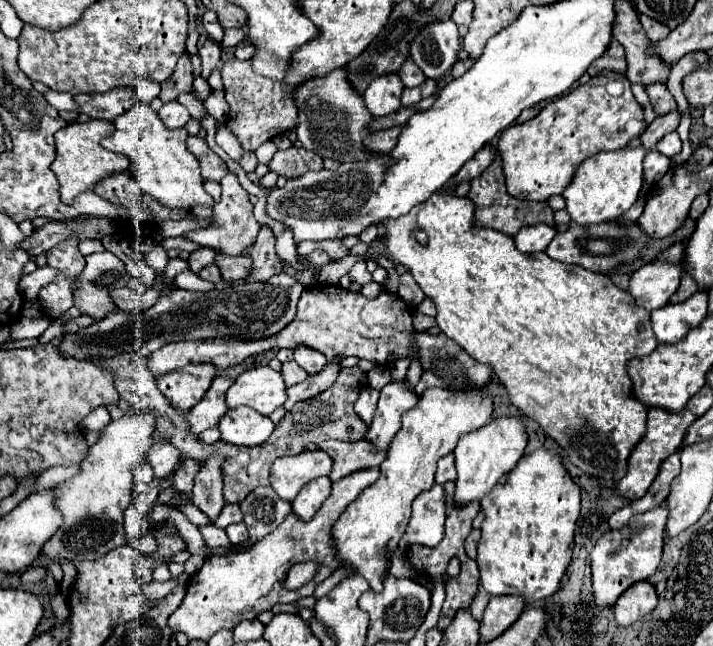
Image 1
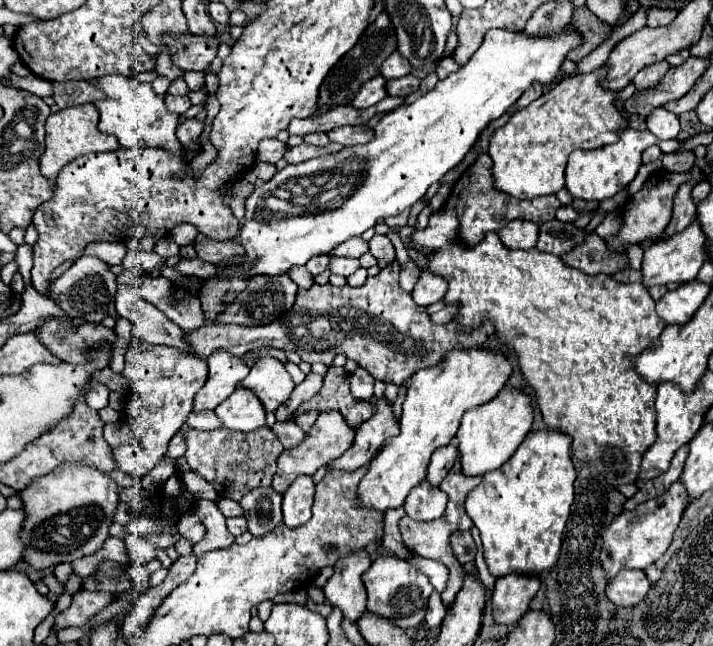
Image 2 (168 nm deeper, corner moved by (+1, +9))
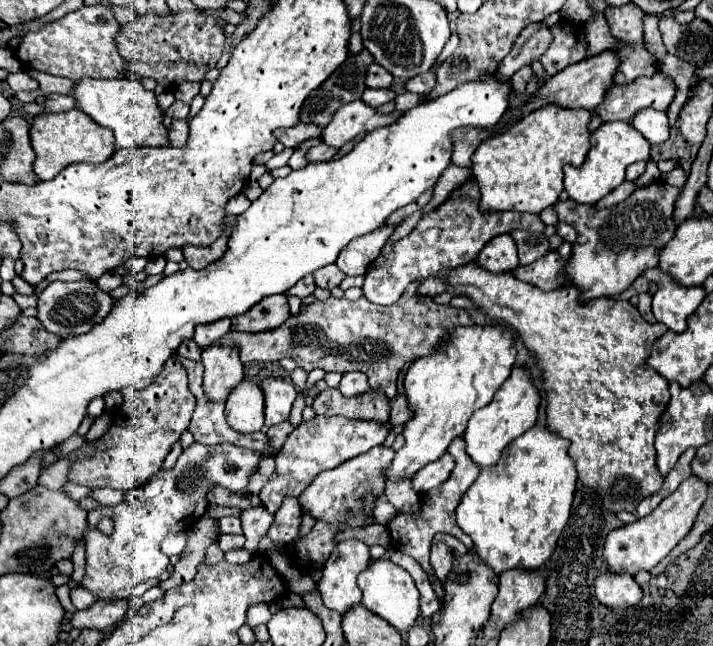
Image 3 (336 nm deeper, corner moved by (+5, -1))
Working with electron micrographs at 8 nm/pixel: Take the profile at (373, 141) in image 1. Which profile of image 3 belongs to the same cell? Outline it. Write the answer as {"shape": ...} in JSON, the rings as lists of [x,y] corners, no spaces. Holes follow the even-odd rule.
{"shape":[[[320,142],[318,146],[312,146],[308,150],[308,154],[306,154],[308,162],[324,162],[324,160],[332,160],[336,156],[338,156],[338,150],[336,148],[334,150],[328,148],[328,144],[324,144],[324,142]]]}

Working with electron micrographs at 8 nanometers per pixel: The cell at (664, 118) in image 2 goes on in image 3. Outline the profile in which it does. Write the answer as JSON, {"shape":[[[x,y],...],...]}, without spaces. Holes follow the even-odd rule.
{"shape":[[[642,108],[640,112],[634,114],[632,126],[650,142],[650,144],[660,144],[668,140],[670,128],[668,128],[668,118],[666,112],[654,110],[654,108]]]}

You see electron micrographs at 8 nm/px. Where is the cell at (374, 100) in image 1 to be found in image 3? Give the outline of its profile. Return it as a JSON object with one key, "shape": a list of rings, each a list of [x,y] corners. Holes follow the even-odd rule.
{"shape":[[[354,100],[336,110],[334,118],[326,126],[322,138],[332,148],[342,148],[346,142],[372,132],[378,126],[390,126],[398,120],[398,114],[382,114],[362,100]]]}

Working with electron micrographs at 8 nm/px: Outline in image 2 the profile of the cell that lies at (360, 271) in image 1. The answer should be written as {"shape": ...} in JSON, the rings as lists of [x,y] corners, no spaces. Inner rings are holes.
{"shape":[[[330,258],[330,270],[332,274],[342,274],[342,276],[350,276],[360,268],[360,260],[358,258]]]}

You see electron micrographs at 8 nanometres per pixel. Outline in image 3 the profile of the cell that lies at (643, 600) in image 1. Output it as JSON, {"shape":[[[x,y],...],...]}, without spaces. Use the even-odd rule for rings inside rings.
{"shape":[[[600,574],[594,578],[594,594],[608,608],[630,608],[642,598],[642,588],[626,574]]]}

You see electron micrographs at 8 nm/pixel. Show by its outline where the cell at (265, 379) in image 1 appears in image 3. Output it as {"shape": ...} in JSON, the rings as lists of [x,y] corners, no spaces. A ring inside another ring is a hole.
{"shape":[[[266,378],[260,386],[266,398],[266,426],[274,426],[288,420],[292,404],[298,396],[296,386],[280,378]]]}

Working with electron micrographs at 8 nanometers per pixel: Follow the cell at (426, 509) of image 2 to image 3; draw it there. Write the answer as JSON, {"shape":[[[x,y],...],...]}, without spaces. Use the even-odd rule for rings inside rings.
{"shape":[[[386,480],[384,494],[396,512],[418,512],[420,496],[412,488],[412,480]]]}

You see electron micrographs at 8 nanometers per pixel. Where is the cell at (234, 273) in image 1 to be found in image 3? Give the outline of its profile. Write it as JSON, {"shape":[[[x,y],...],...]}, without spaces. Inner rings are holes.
{"shape":[[[222,232],[222,236],[214,244],[210,244],[210,246],[192,246],[192,244],[186,244],[186,246],[182,246],[184,260],[188,262],[188,266],[192,266],[196,270],[206,268],[214,260],[222,258],[222,254],[226,252],[226,242],[228,242],[228,234]]]}

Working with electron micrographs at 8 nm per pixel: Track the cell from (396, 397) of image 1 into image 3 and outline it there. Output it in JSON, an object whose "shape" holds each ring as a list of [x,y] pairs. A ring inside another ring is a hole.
{"shape":[[[376,446],[374,450],[368,450],[356,458],[350,458],[348,462],[342,462],[332,470],[318,474],[316,480],[302,492],[302,496],[298,496],[302,514],[310,514],[314,520],[324,520],[328,524],[346,524],[352,528],[368,526],[372,518],[366,516],[362,500],[368,492],[384,492],[384,470],[392,464],[392,458],[394,450]]]}

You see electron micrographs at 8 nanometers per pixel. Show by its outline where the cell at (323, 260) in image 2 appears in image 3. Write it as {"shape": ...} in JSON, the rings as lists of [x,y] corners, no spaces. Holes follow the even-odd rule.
{"shape":[[[304,276],[302,280],[298,280],[298,284],[294,284],[290,290],[286,290],[286,296],[298,296],[298,298],[306,298],[314,292],[316,284],[312,276]]]}

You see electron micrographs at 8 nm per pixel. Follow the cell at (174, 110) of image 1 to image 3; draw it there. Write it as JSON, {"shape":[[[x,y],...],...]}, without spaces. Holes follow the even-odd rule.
{"shape":[[[176,100],[164,114],[170,118],[188,118],[188,112],[190,112],[190,104]]]}

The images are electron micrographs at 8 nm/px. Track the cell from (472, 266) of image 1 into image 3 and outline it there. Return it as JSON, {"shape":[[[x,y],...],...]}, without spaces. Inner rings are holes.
{"shape":[[[470,262],[450,270],[448,284],[458,292],[468,296],[478,308],[494,320],[506,322],[518,330],[522,342],[532,350],[544,370],[544,388],[548,390],[546,420],[548,428],[562,438],[570,440],[568,454],[576,462],[578,480],[594,488],[602,496],[606,510],[618,512],[636,512],[636,506],[650,494],[656,494],[664,482],[664,476],[656,466],[654,438],[660,430],[660,416],[664,414],[670,392],[668,380],[662,378],[656,370],[646,366],[652,344],[668,330],[664,324],[648,324],[638,310],[626,300],[614,298],[596,298],[590,302],[578,300],[578,290],[574,286],[542,292],[532,284],[522,284],[504,274],[486,272],[482,266]]]}

